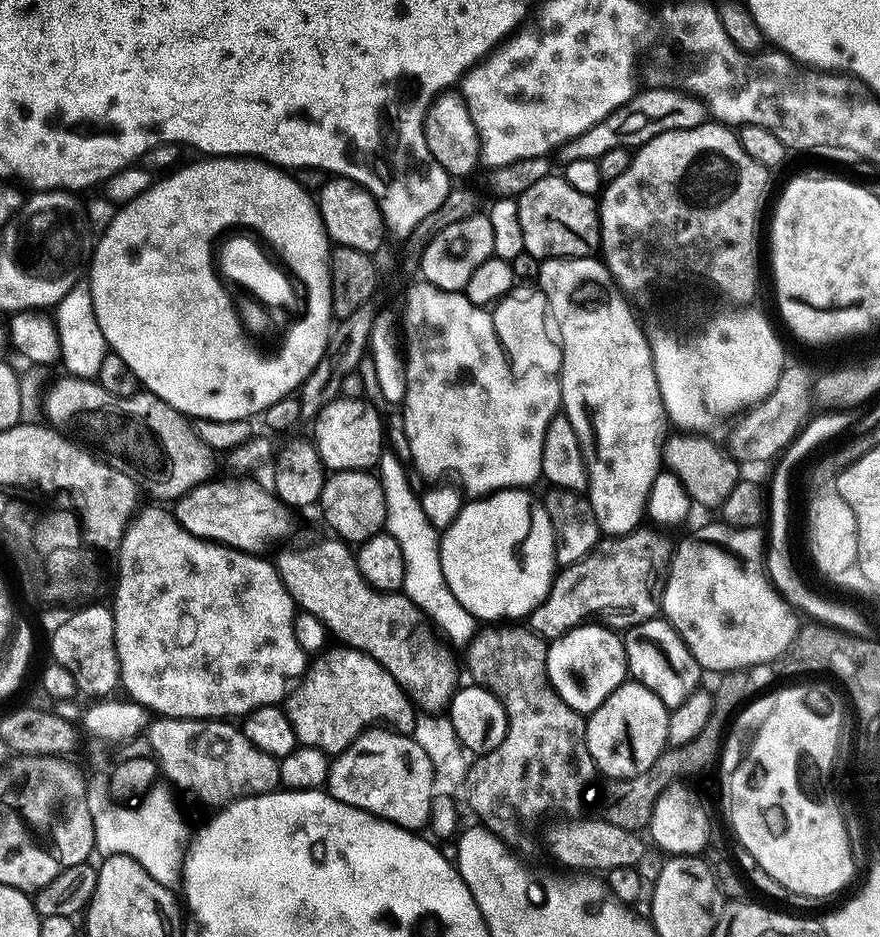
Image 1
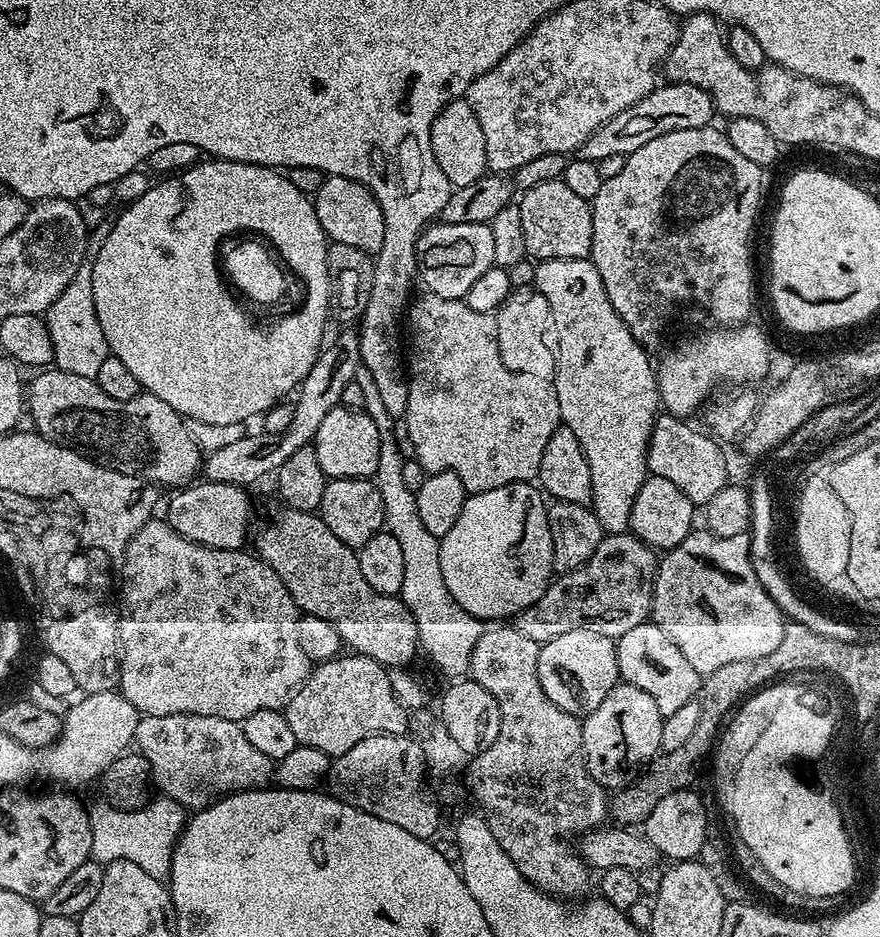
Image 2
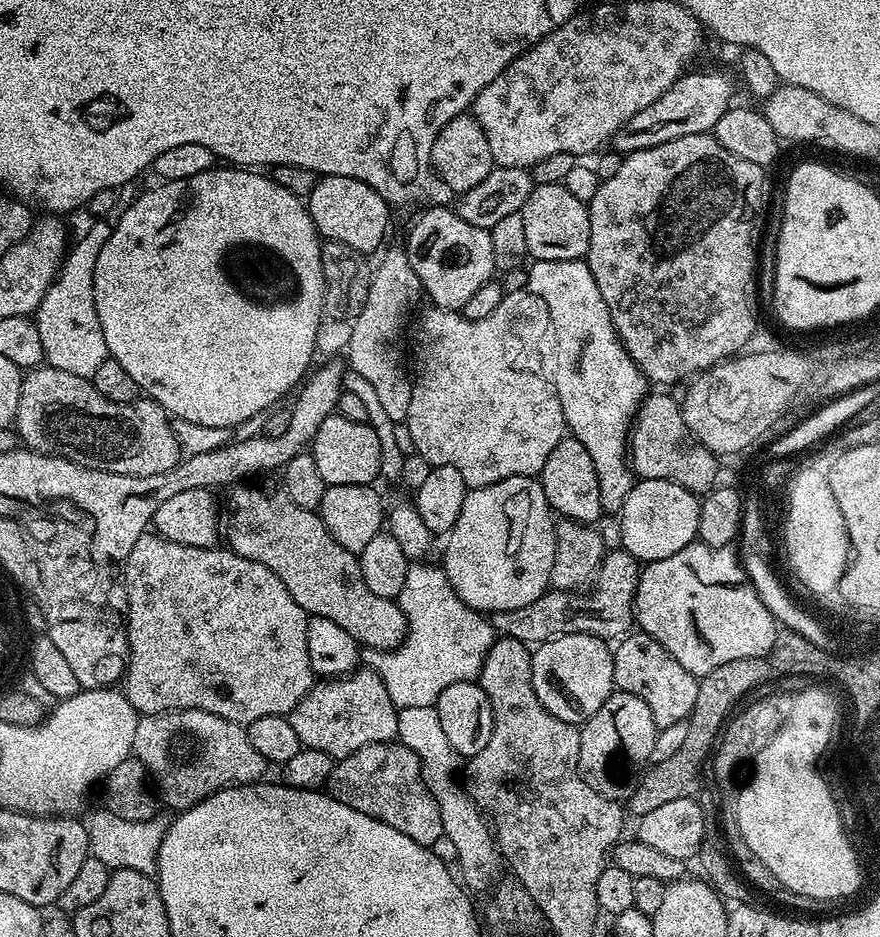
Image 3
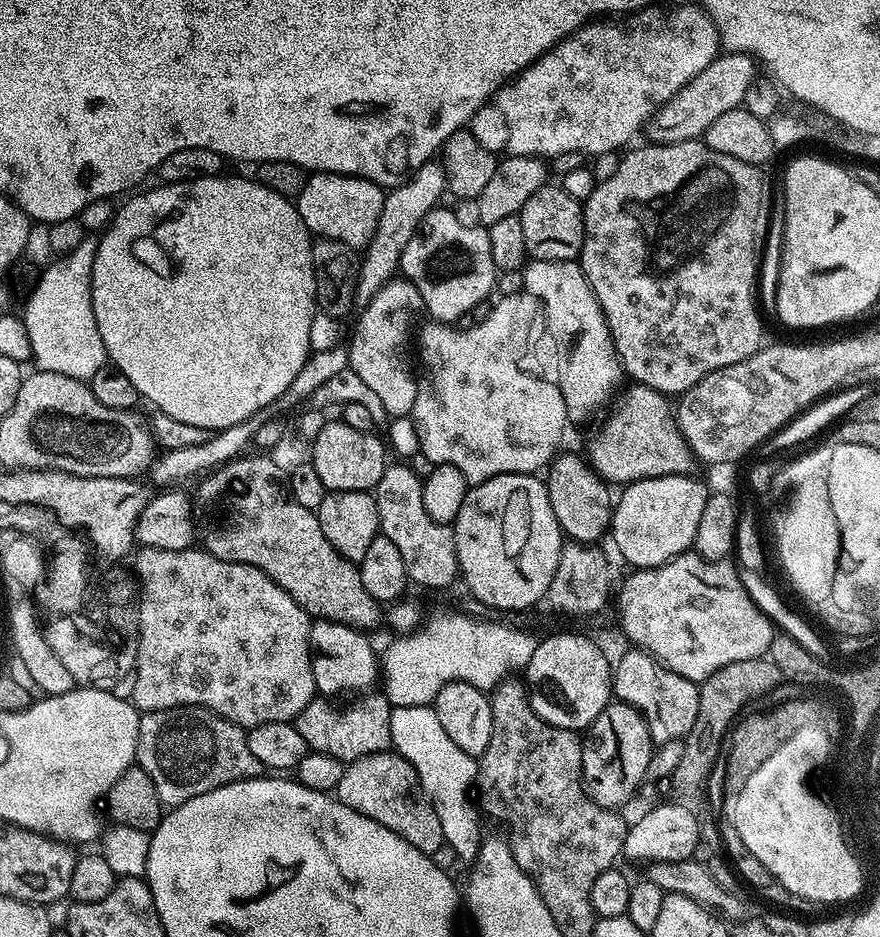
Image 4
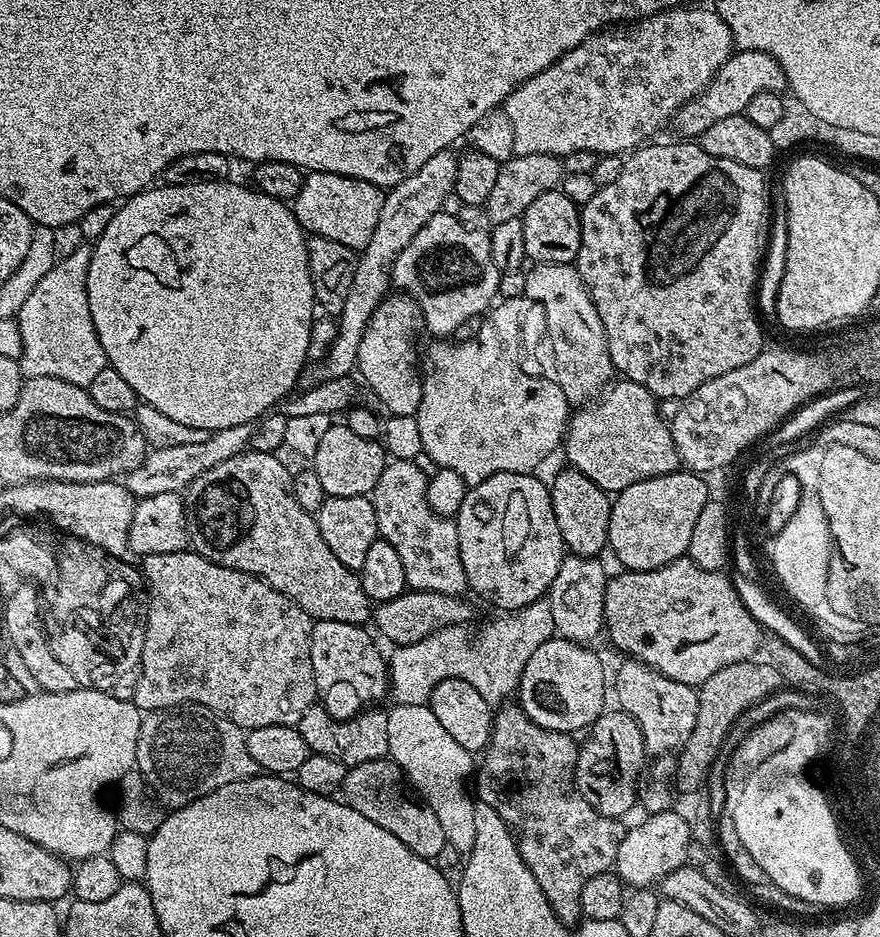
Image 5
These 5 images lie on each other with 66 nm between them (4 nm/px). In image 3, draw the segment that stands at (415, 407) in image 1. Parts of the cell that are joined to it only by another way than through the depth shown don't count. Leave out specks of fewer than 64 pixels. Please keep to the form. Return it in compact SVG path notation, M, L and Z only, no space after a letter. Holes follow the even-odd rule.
M505 295L503 302L490 314L490 318L478 318L471 320L466 318L459 311L449 310L447 308L438 308L428 306L424 313L419 313L416 324L416 364L420 367L420 373L414 376L412 380L412 397L410 398L410 410L406 427L408 427L408 436L412 439L412 444L416 447L416 452L424 460L429 460L429 465L445 464L454 466L462 474L469 489L490 486L494 482L502 482L506 478L515 476L535 477L542 470L546 458L550 458L550 450L558 446L558 442L563 440L566 435L566 425L564 415L562 414L562 402L556 393L555 383L543 380L540 376L531 376L528 372L519 372L514 365L508 361L509 344L503 340L504 323L510 322L510 314L514 311L514 295Z

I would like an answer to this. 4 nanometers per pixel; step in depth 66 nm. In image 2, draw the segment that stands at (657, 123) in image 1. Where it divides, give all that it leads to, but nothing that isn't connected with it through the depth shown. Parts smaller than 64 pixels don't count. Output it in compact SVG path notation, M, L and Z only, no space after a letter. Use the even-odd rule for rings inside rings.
M665 83L663 86L657 86L653 92L646 94L634 106L614 114L578 150L578 156L581 160L600 161L602 158L610 158L610 154L622 154L627 157L628 153L646 146L654 138L658 138L667 132L674 130L694 130L695 128L707 128L713 123L714 105L712 95L706 90L702 90L693 84L674 84Z

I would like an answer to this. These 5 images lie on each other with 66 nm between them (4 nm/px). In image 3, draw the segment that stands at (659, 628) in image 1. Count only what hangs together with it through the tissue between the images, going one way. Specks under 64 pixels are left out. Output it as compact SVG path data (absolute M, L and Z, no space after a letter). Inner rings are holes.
M636 630L624 636L621 646L612 653L612 665L615 687L642 698L650 706L650 714L654 714L657 729L685 723L691 716L694 702L698 702L698 677L678 666L675 658L645 632Z

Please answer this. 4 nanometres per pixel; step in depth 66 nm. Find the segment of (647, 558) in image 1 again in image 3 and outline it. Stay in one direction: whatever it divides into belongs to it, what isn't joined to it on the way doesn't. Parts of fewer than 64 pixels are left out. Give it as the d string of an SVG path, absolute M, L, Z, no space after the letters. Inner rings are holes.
M620 548L612 552L610 550L601 559L592 586L594 591L588 596L580 594L573 597L569 591L549 590L528 606L510 611L491 612L488 619L499 635L512 637L529 646L539 646L553 640L554 637L572 633L590 633L600 639L624 637L634 624L639 573L639 563L632 555Z

